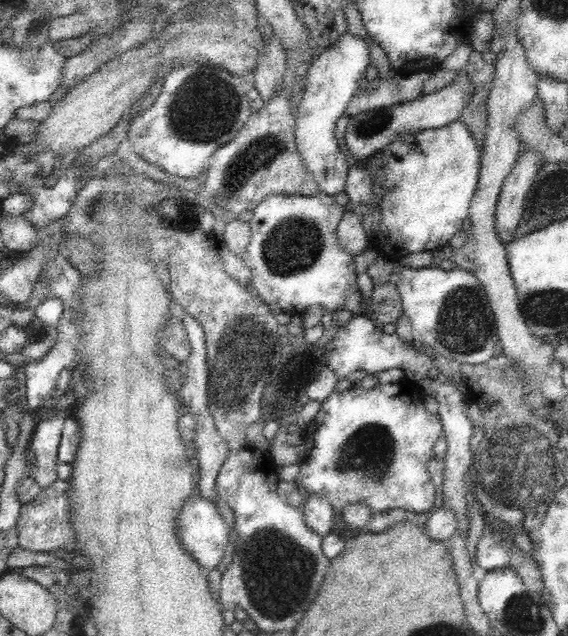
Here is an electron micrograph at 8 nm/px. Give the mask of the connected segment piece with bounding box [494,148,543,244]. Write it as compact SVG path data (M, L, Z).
M528 148L504 179L494 214L494 227L502 244L508 244L514 238L518 222L524 214L526 195L542 168L542 160L538 152Z

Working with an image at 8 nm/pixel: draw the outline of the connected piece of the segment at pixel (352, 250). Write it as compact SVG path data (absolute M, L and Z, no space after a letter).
M350 209L345 211L337 228L338 244L344 251L356 256L369 249L371 239L366 234L362 219Z

